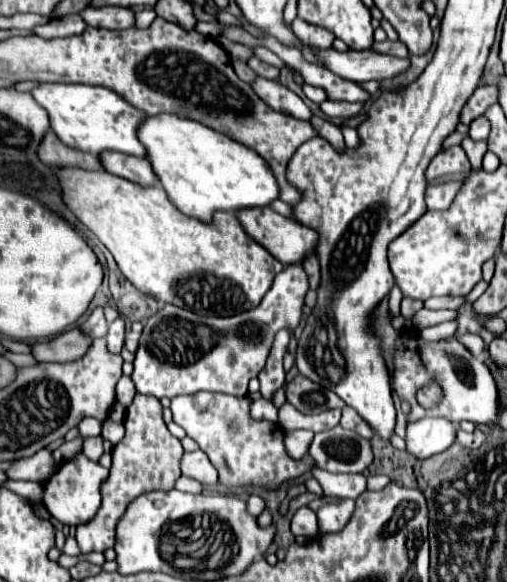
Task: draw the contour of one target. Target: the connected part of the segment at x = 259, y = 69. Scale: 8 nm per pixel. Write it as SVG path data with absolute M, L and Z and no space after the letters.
M252 57L252 59L248 61L248 65L250 65L250 69L252 69L256 75L260 75L260 77L266 77L266 79L272 79L272 81L276 81L276 79L280 77L280 69L278 69L278 67L272 67L272 65L256 59L256 57Z

